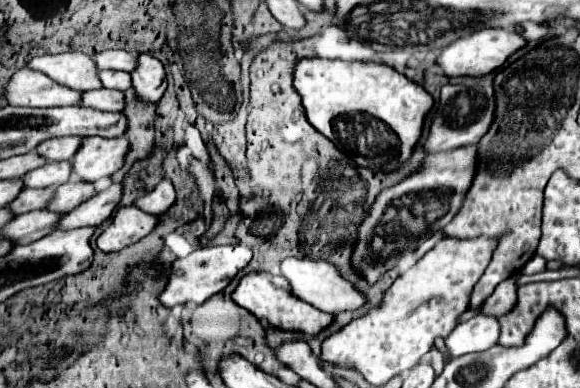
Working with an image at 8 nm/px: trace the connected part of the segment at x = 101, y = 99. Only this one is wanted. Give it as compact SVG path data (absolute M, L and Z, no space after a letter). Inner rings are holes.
M96 89L96 91L86 91L82 97L82 107L92 107L100 111L122 111L126 101L122 91L114 89Z

